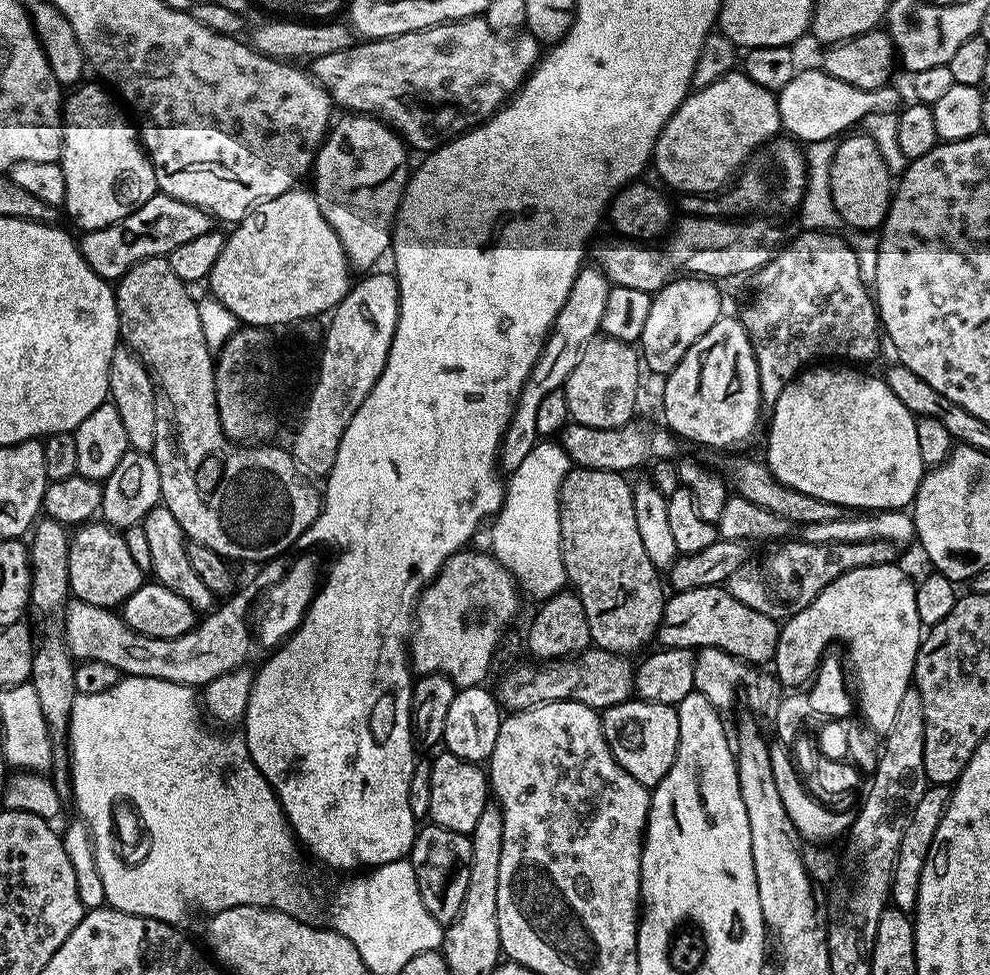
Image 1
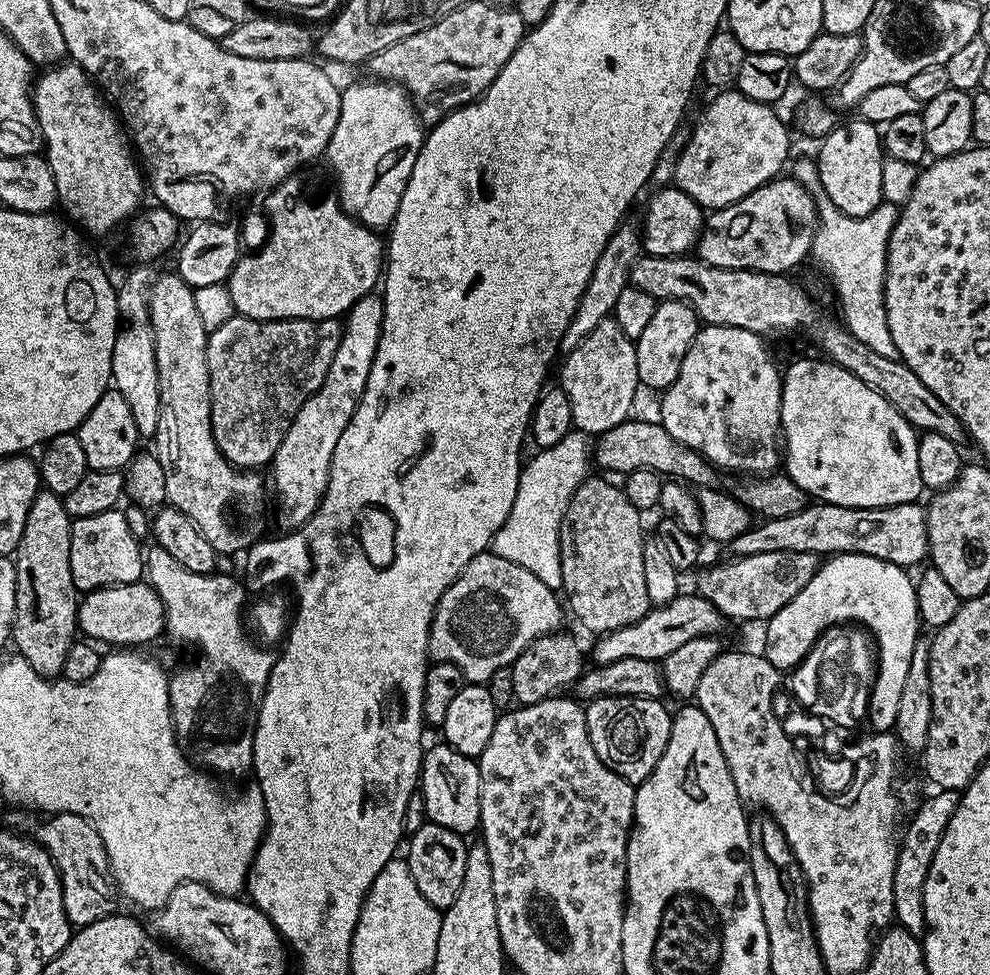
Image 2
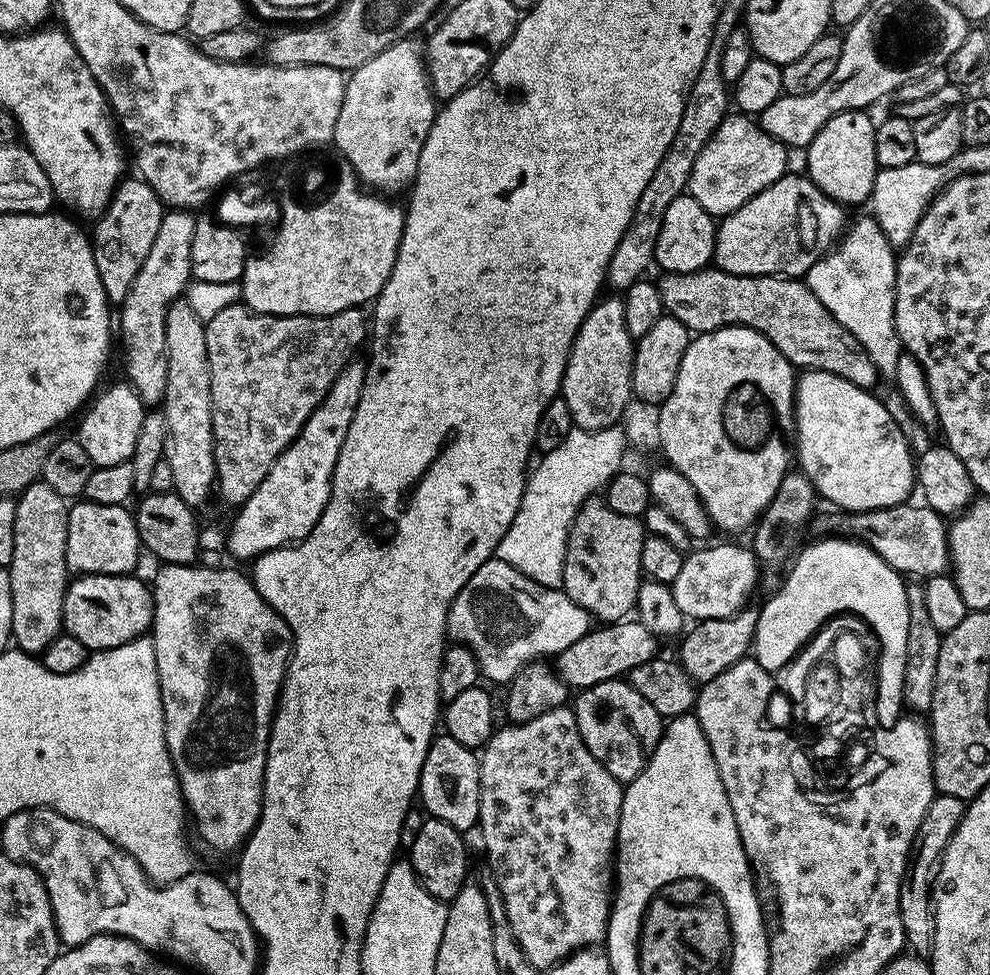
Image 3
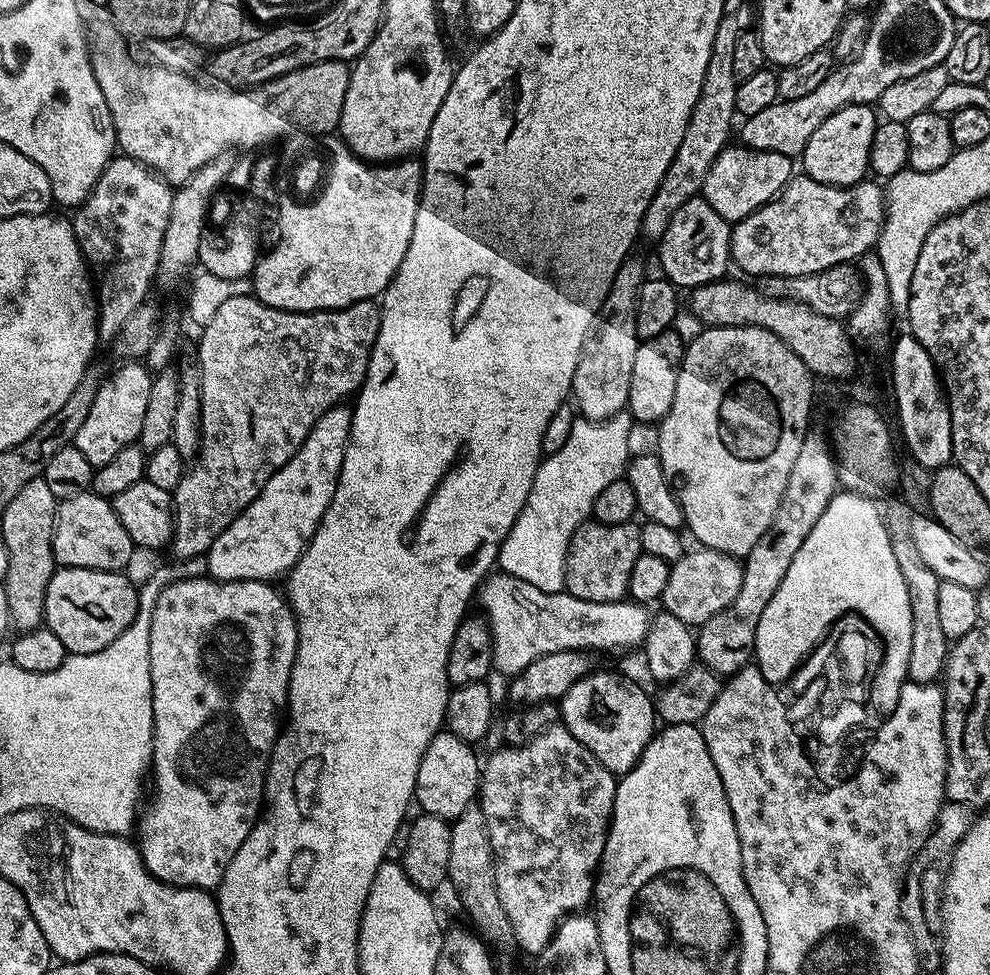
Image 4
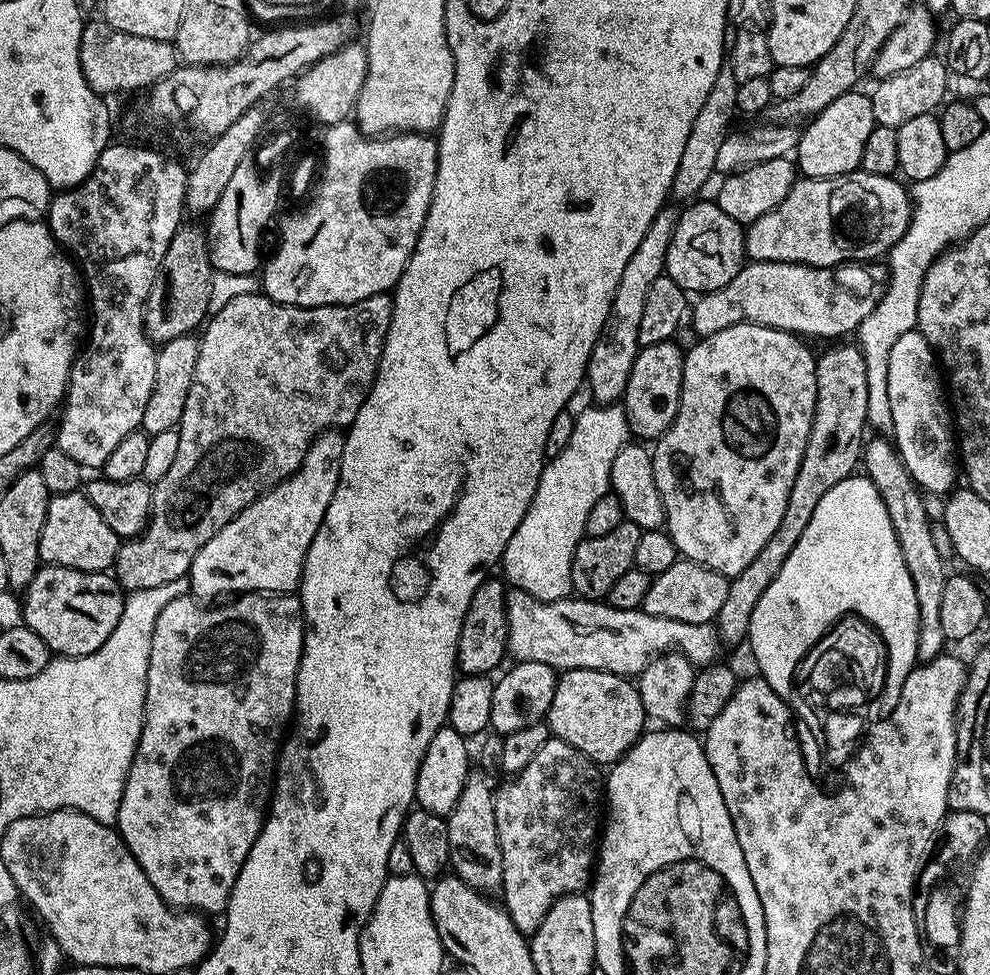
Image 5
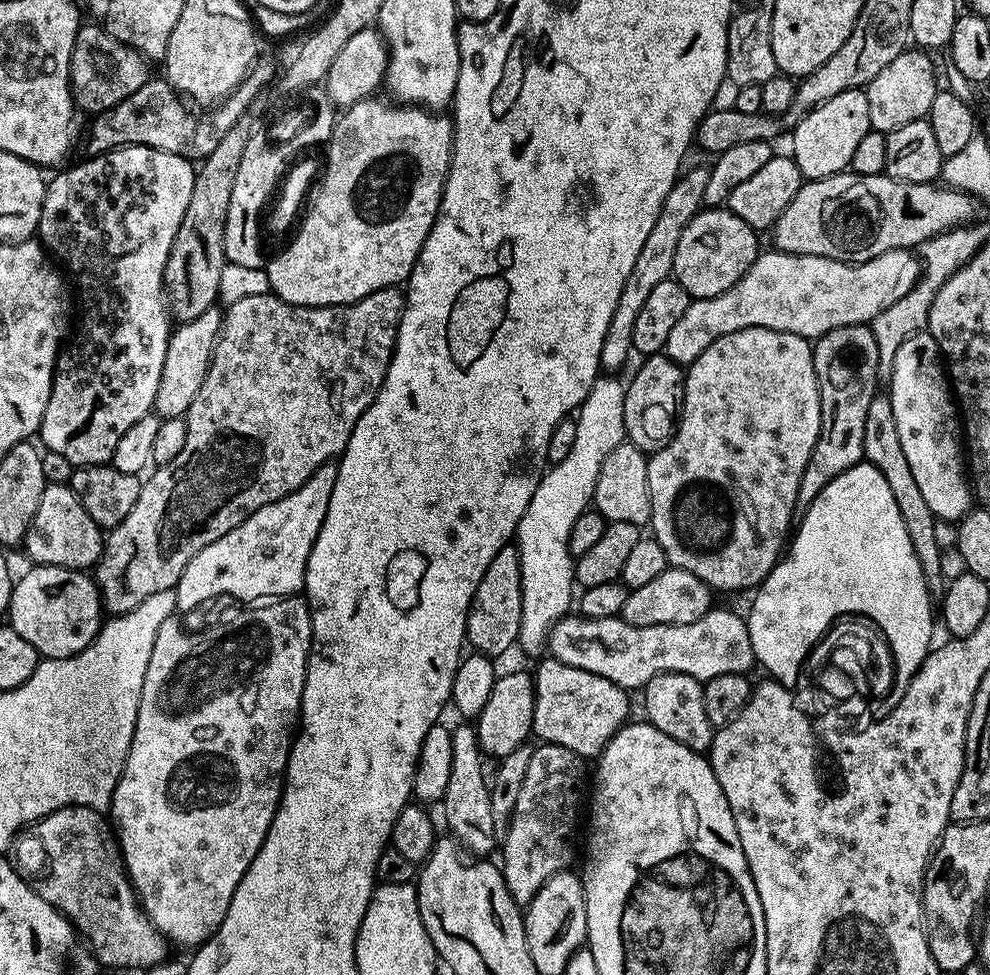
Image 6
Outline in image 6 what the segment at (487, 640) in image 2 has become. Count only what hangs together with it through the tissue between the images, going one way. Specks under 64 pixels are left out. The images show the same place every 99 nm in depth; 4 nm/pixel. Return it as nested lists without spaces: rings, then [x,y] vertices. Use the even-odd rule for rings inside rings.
[[[719,606],[713,607],[698,622],[685,624],[659,624],[658,626],[634,626],[620,616],[610,618],[586,618],[579,614],[569,614],[558,621],[548,636],[547,647],[552,648],[551,655],[561,660],[566,666],[574,666],[578,670],[590,670],[590,674],[598,674],[602,678],[610,678],[619,688],[625,690],[643,689],[650,678],[667,672],[690,674],[690,678],[701,682],[714,679],[718,674],[751,673],[756,664],[754,646],[750,642],[748,621],[736,612],[727,612]]]

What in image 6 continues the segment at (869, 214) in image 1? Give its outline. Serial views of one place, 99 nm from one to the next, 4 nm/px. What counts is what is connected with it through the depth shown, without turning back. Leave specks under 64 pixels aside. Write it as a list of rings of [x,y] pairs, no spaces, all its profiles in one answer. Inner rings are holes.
[[[859,88],[846,90],[838,94],[838,98],[830,98],[830,102],[822,102],[810,110],[810,114],[791,129],[790,155],[805,181],[821,180],[845,171],[851,165],[858,142],[862,142],[862,138],[871,131],[870,105],[866,103],[866,94]]]

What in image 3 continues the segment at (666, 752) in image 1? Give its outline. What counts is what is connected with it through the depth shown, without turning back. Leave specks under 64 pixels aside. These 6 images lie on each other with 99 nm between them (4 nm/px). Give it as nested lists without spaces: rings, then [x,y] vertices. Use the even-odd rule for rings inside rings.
[[[624,678],[598,682],[598,686],[585,688],[577,696],[580,697],[576,704],[574,700],[574,711],[578,730],[590,754],[594,754],[616,780],[627,782],[635,778],[648,765],[660,741],[662,718],[654,706],[650,706],[650,702],[646,702],[646,698],[642,698],[642,694],[638,694]]]

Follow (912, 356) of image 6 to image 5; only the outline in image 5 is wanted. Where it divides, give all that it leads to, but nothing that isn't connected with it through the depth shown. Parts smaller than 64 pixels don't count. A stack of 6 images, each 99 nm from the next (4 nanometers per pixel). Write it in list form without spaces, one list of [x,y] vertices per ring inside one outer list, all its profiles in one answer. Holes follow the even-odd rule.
[[[919,330],[902,334],[898,342],[894,342],[894,347],[890,350],[886,390],[890,394],[890,414],[894,414],[894,443],[917,488],[925,493],[951,492],[958,480],[958,440],[954,435],[950,400],[946,395],[946,384],[938,367],[936,353],[932,351],[930,342],[926,342],[926,338]]]

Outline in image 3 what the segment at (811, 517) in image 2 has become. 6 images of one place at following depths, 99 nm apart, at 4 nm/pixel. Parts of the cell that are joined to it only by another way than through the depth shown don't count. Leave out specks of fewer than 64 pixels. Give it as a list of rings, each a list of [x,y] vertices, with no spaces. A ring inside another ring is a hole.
[[[905,502],[889,508],[875,508],[869,512],[832,510],[829,516],[820,515],[813,515],[812,518],[810,532],[811,535],[813,532],[813,537],[824,538],[832,533],[859,540],[861,544],[877,552],[895,572],[905,577],[943,576],[949,571],[950,553],[946,520],[932,508],[914,506],[911,502]]]

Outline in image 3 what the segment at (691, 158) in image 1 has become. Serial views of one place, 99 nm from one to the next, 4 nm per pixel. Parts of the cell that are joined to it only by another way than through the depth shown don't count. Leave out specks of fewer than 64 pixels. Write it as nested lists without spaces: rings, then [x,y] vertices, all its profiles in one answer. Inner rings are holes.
[[[729,114],[718,130],[714,130],[702,154],[698,154],[698,162],[694,162],[694,170],[688,179],[687,195],[693,196],[698,206],[712,217],[726,217],[750,202],[754,194],[766,190],[766,186],[785,176],[789,171],[788,155],[790,152],[786,145],[766,134],[751,115]]]

